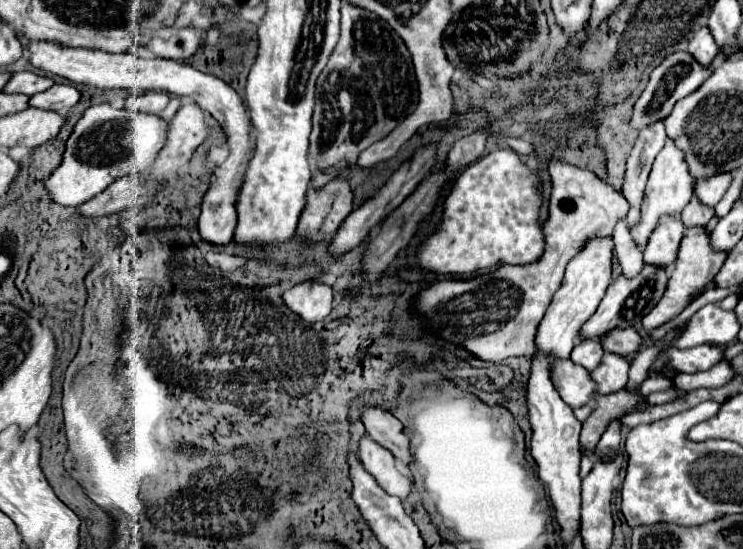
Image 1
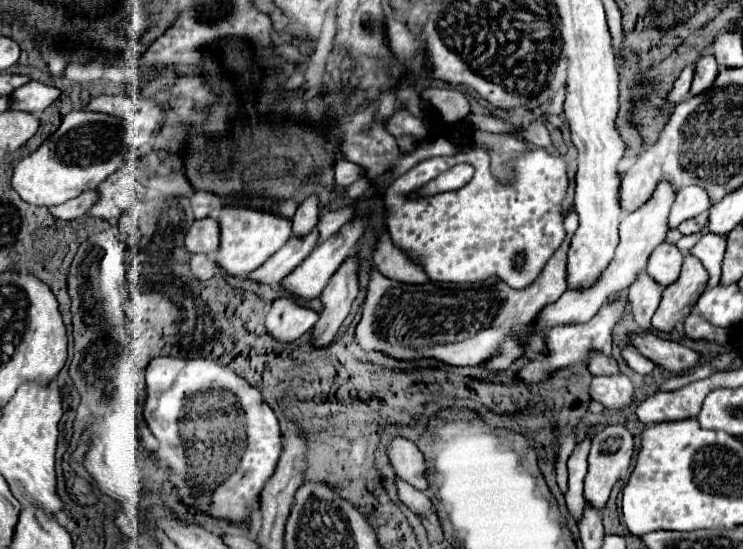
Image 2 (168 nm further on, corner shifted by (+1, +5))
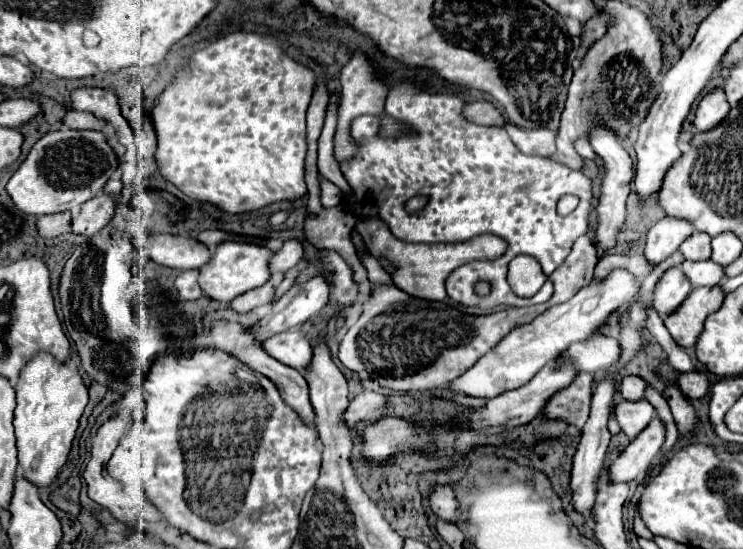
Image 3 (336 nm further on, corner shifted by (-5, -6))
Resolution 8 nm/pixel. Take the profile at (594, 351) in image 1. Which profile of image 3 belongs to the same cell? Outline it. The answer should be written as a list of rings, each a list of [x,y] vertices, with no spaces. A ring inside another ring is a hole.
[[[625,376],[621,380],[621,396],[625,400],[643,400],[647,390],[647,382],[637,376]]]

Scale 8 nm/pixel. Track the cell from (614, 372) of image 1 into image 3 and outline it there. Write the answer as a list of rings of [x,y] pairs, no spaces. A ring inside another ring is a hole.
[[[621,400],[615,408],[615,414],[621,430],[629,436],[629,440],[635,440],[635,436],[651,422],[655,408],[647,400],[639,400],[639,402]]]

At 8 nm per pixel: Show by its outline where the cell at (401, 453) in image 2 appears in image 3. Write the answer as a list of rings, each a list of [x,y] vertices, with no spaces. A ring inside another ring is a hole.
[[[435,486],[431,492],[431,510],[445,522],[457,522],[459,500],[449,486]]]

